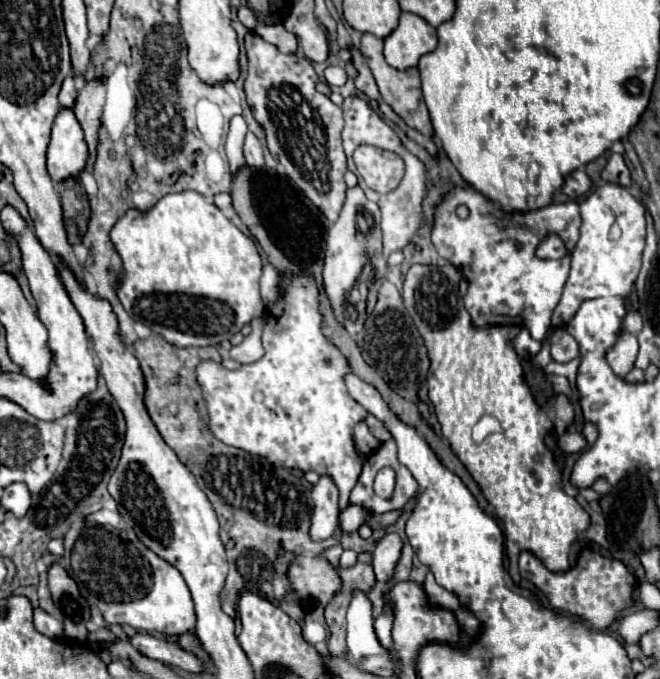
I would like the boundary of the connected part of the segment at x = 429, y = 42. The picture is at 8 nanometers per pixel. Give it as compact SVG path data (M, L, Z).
M402 13L398 27L384 39L384 57L396 69L410 69L438 45L436 29L414 13Z

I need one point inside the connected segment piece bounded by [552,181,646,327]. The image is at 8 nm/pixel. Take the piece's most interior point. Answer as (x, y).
(600, 268)

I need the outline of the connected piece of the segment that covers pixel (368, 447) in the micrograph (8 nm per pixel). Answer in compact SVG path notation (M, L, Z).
M358 423L358 427L354 427L354 445L358 453L374 453L380 443L372 437L366 423Z

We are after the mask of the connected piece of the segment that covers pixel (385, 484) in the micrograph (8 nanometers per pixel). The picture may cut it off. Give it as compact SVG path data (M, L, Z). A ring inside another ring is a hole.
M382 469L376 479L374 479L374 491L380 495L380 497L390 497L392 491L394 491L394 471L392 469Z

